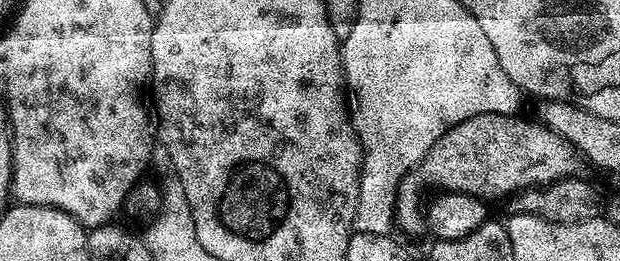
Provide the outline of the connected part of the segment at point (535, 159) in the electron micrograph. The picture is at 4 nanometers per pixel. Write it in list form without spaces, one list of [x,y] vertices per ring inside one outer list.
[[[480,114],[476,118],[468,118],[452,130],[448,130],[428,150],[417,168],[411,170],[398,186],[398,207],[396,224],[400,229],[418,236],[424,232],[424,200],[422,195],[426,188],[436,189],[439,193],[463,192],[469,196],[478,196],[481,200],[493,202],[501,196],[513,197],[527,188],[540,188],[547,184],[555,184],[557,180],[568,180],[579,175],[578,167],[584,164],[578,149],[573,148],[560,134],[539,122],[537,119],[525,120],[522,114],[505,116],[504,114]]]

